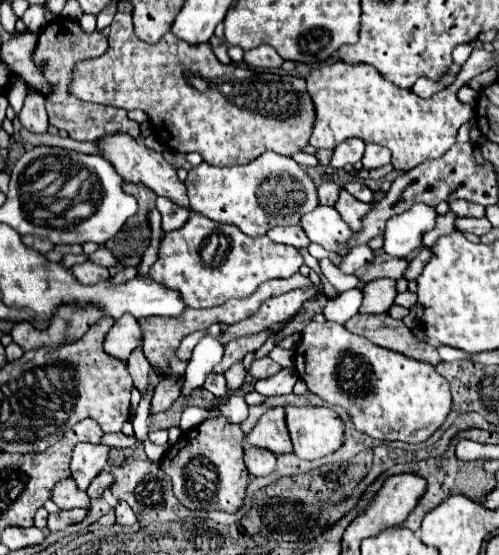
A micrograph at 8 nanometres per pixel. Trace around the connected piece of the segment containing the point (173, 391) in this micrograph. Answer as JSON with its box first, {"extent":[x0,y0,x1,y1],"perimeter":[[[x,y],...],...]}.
{"extent":[151,376,183,414],"perimeter":[[[183,376],[163,378],[163,382],[159,382],[155,388],[155,396],[151,400],[151,412],[157,414],[157,412],[167,410],[173,404],[173,400],[179,398],[181,384],[183,384]]]}

